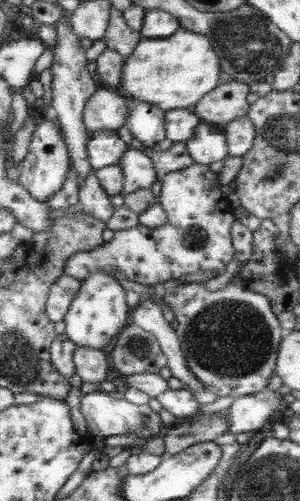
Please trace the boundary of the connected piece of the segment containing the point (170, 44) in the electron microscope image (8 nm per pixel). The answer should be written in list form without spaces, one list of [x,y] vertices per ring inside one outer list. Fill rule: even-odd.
[[[178,28],[176,33],[165,38],[141,37],[134,51],[128,55],[122,70],[120,89],[115,91],[126,93],[128,97],[136,97],[144,104],[154,104],[163,114],[170,109],[187,109],[198,103],[206,93],[210,93],[220,83],[221,73],[219,57],[204,35],[187,29]]]

